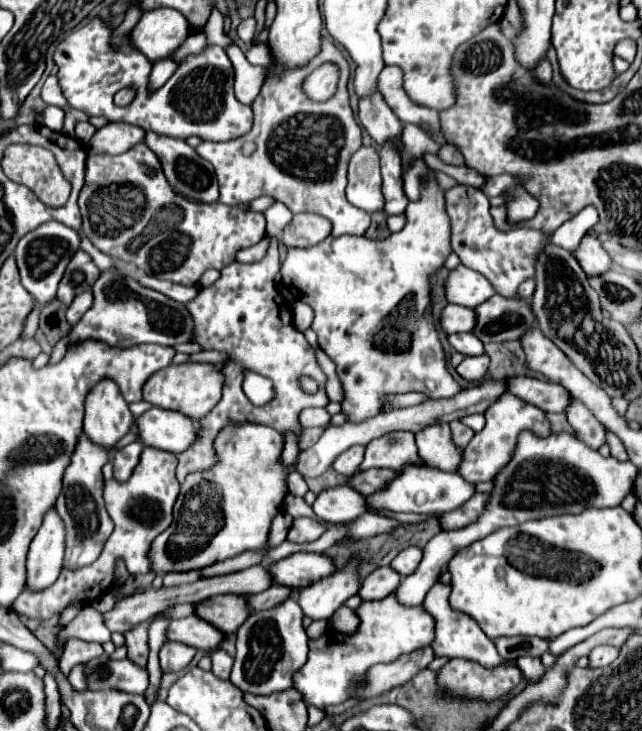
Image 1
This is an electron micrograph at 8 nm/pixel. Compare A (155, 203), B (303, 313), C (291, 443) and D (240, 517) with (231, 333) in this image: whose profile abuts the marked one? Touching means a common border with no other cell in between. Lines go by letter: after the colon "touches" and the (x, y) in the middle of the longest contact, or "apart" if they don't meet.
A: touches (227, 267)
B: touches (293, 320)
C: touches (292, 433)
D: touches (262, 425)

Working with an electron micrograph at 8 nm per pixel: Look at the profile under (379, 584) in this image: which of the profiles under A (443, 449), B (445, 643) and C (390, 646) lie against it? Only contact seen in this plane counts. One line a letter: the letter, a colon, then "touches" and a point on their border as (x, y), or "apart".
A: apart
B: apart
C: touches (378, 599)

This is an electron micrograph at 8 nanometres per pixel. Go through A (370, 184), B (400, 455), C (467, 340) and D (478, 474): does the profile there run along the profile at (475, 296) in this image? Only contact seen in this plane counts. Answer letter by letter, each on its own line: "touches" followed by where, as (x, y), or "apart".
A: apart
B: apart
C: apart
D: apart

